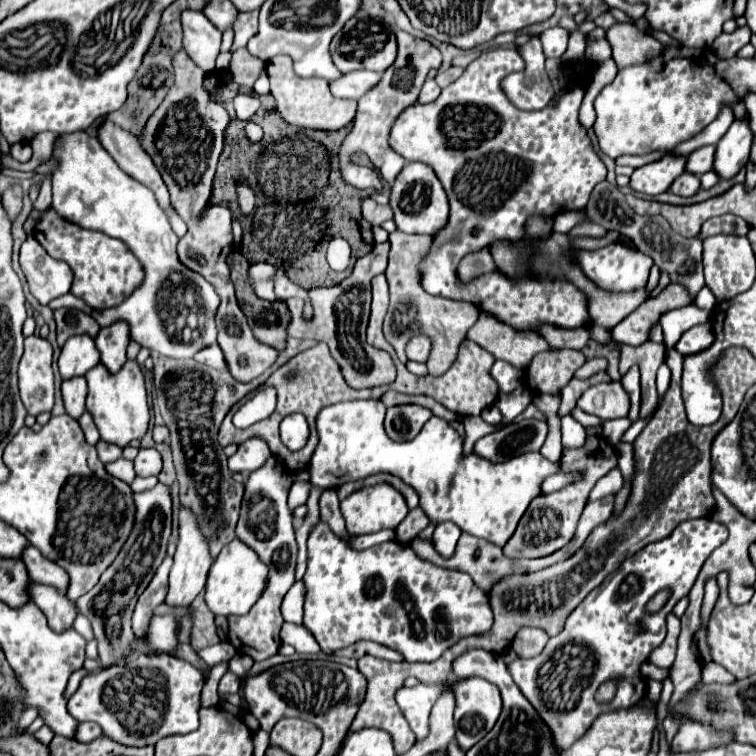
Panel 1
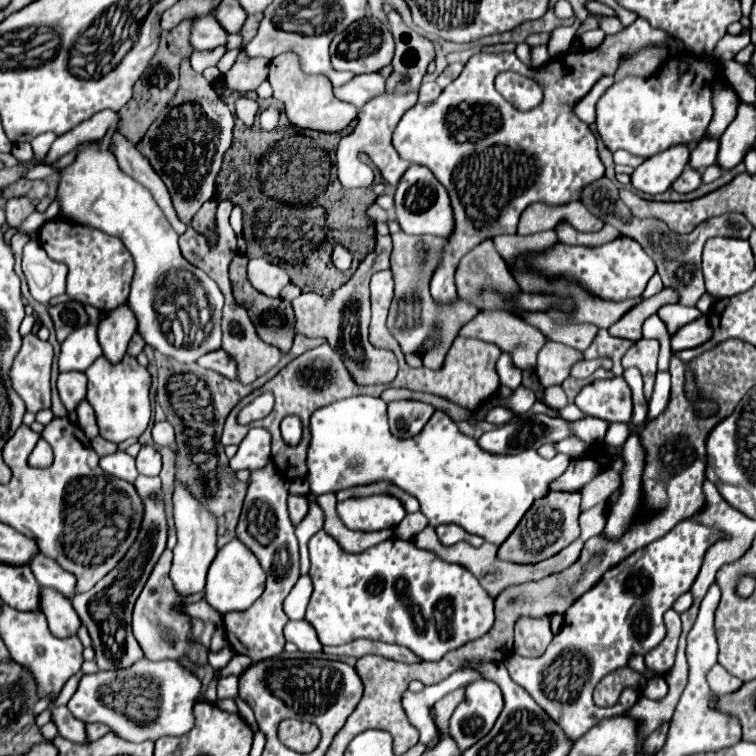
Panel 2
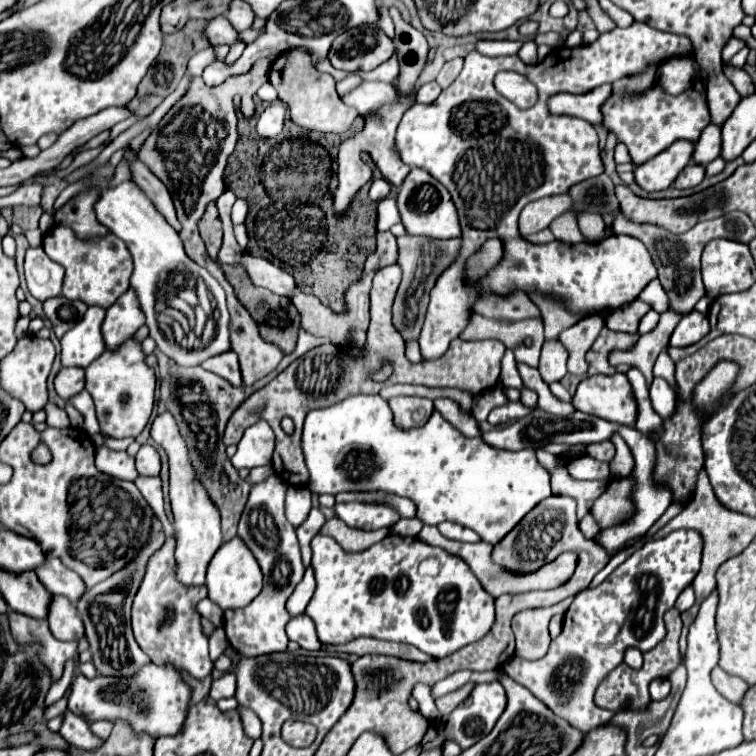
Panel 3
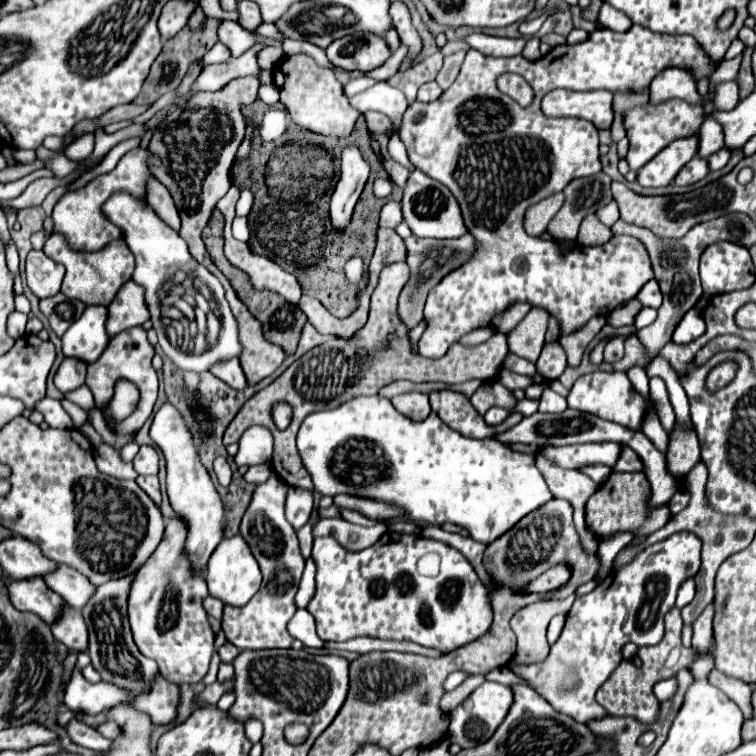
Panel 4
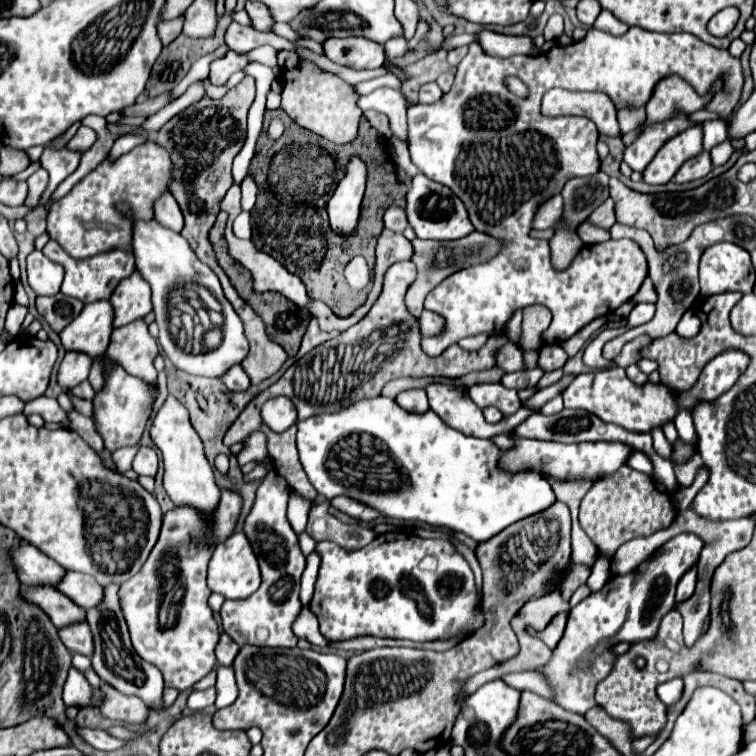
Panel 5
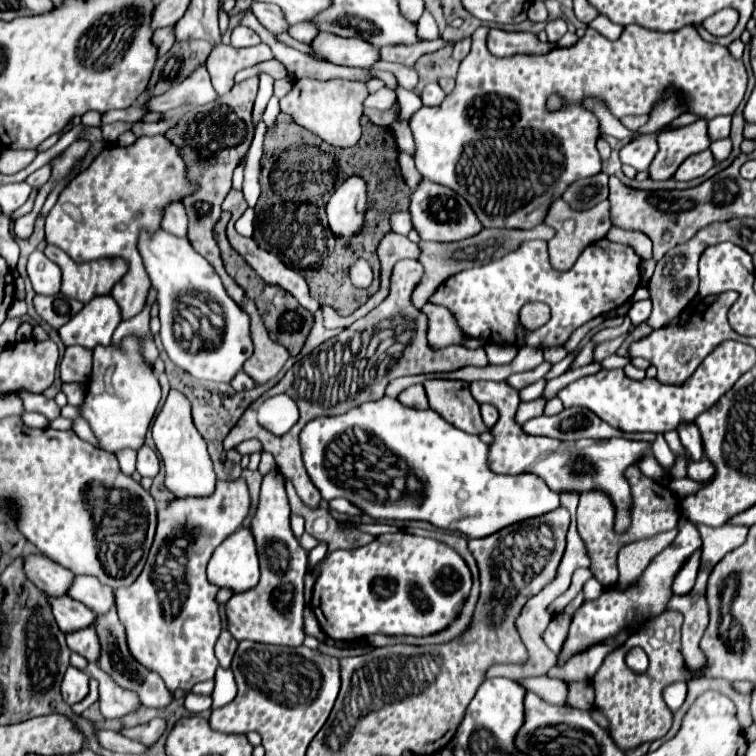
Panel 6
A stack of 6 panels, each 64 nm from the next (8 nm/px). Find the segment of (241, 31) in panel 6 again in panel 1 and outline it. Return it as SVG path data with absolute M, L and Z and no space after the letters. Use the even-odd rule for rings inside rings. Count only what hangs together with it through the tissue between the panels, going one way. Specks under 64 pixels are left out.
M186 10L182 14L184 50L206 72L214 70L214 62L220 52L222 32L202 14Z

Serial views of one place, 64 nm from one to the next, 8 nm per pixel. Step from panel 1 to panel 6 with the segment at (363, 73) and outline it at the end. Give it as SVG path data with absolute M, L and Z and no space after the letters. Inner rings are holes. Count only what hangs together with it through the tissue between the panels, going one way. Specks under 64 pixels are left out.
M382 88L382 90L374 92L374 94L370 94L370 96L366 98L364 106L378 108L378 110L386 110L386 108L390 108L394 102L396 102L396 94L394 94L392 90L388 90L388 88ZM394 120L394 124L392 124L390 128L394 130L394 136L396 136L396 142L398 142L400 150L406 152L406 154L410 154L410 156L414 156L414 152L416 152L416 144L414 144L414 138L412 138L412 132L410 132L408 124Z

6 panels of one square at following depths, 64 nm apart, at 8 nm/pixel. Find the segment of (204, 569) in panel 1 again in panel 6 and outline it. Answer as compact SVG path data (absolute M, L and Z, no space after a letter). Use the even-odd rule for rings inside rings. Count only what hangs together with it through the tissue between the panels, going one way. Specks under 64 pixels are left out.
M170 390L162 410L158 412L152 426L154 444L166 466L166 488L174 492L176 498L182 496L210 496L216 484L216 474L212 468L212 460L208 456L204 438L198 434L192 422L192 404L180 390Z

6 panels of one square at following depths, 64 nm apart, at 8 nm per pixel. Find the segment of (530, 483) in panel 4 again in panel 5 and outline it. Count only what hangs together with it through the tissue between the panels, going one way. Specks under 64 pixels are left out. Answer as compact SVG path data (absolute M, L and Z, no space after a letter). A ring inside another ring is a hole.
M386 396L360 400L336 414L318 414L300 422L298 452L308 480L326 500L348 496L360 504L368 504L386 518L422 520L432 526L462 532L476 542L484 542L510 524L538 514L556 502L554 490L542 474L508 474L496 468L500 450L490 440L464 436L462 432L448 428L432 410L424 414L406 412Z

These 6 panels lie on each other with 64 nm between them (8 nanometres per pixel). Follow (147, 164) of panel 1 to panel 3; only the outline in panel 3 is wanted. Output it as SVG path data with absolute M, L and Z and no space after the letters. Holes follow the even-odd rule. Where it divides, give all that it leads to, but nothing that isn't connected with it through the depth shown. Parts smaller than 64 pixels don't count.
M136 158L132 160L132 176L134 176L134 182L142 188L142 192L152 200L156 210L166 218L166 222L174 230L180 232L180 222L176 218L176 210L174 210L174 204L172 204L168 188Z

